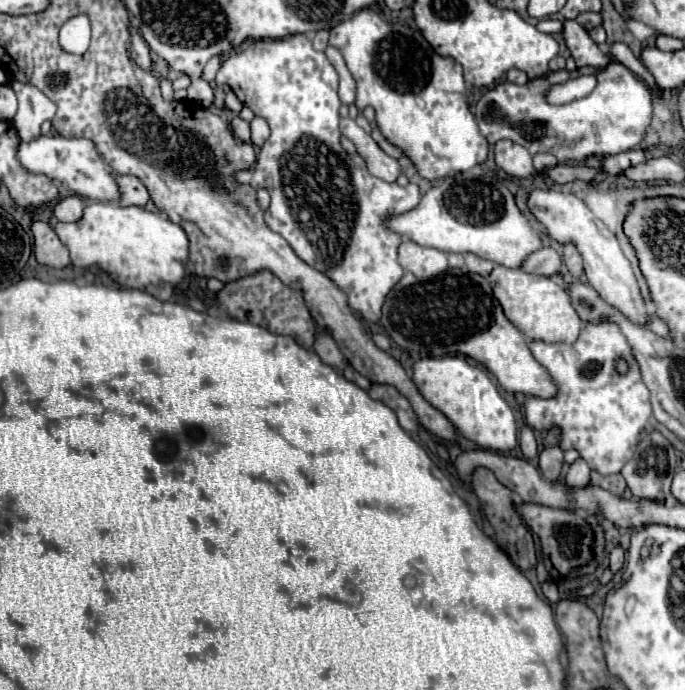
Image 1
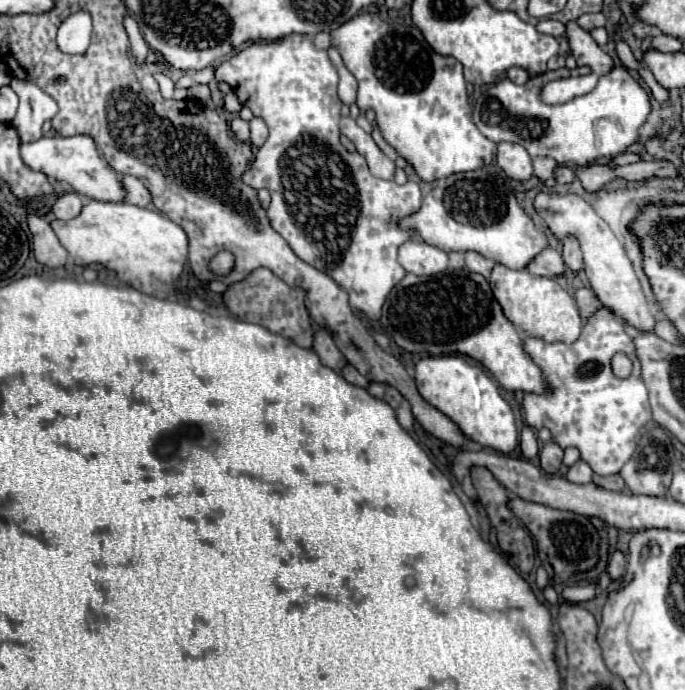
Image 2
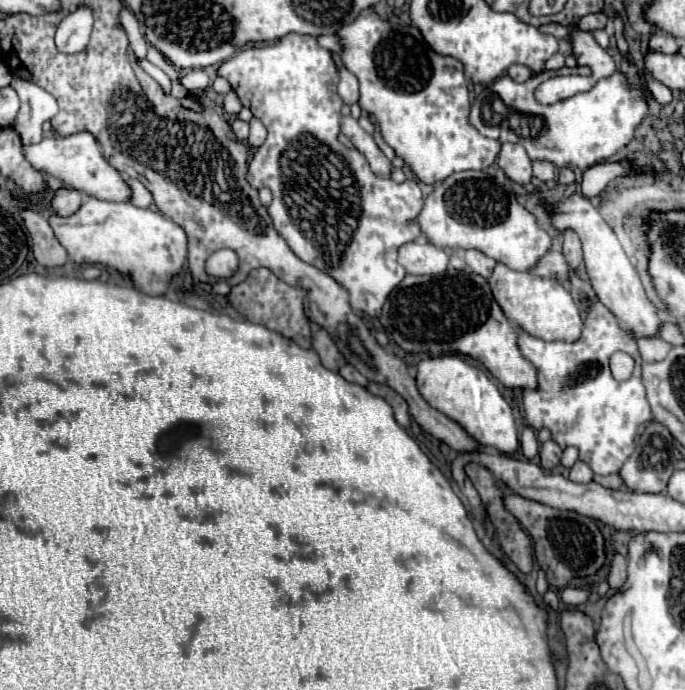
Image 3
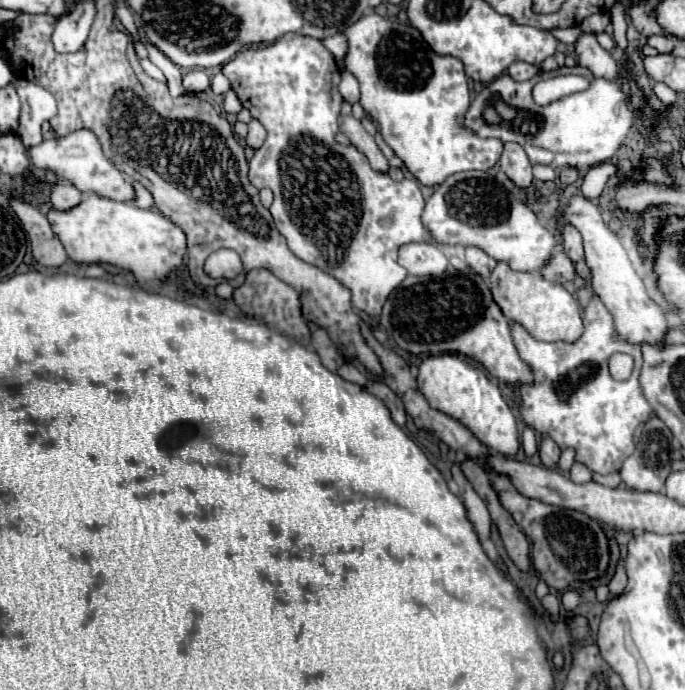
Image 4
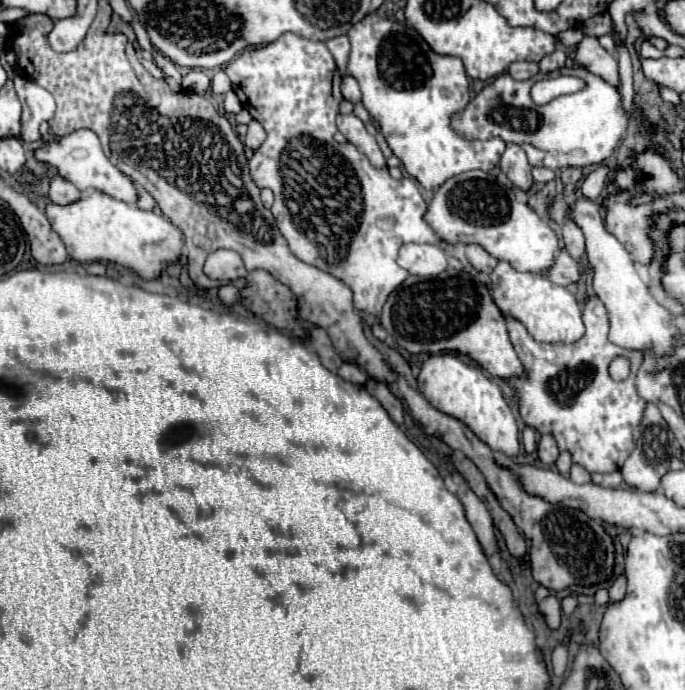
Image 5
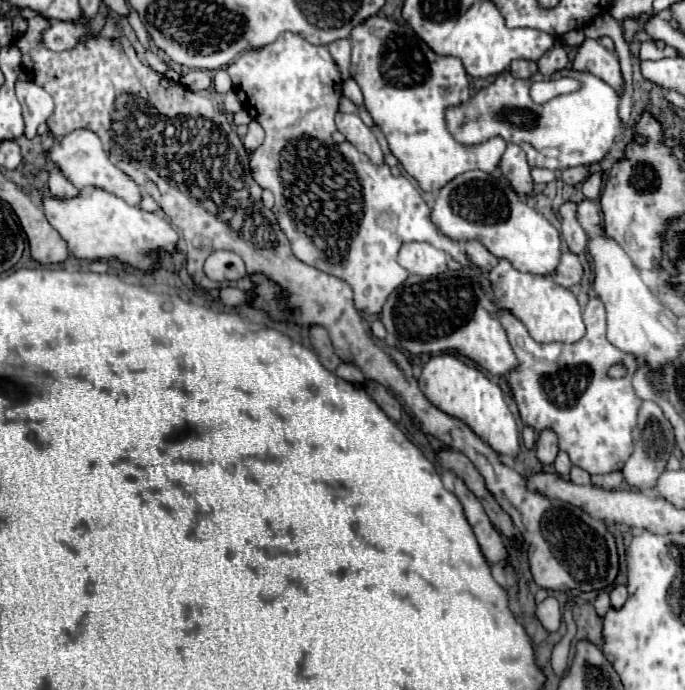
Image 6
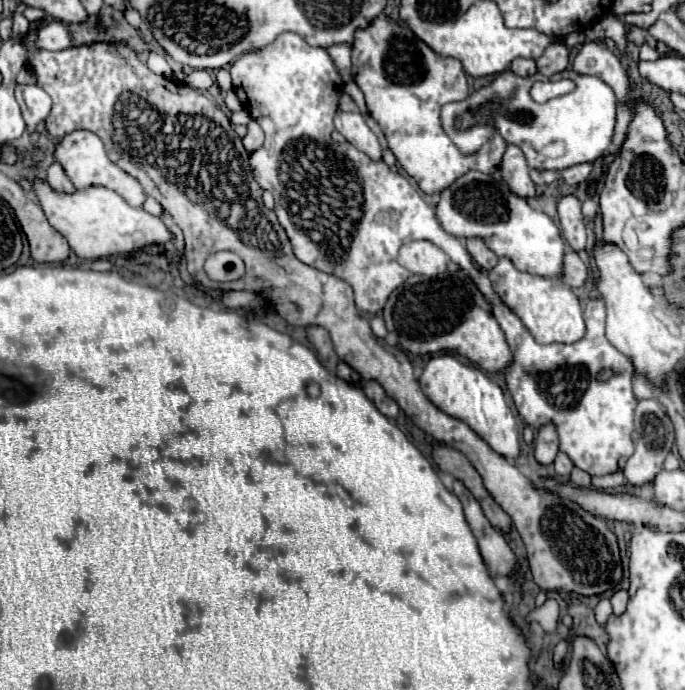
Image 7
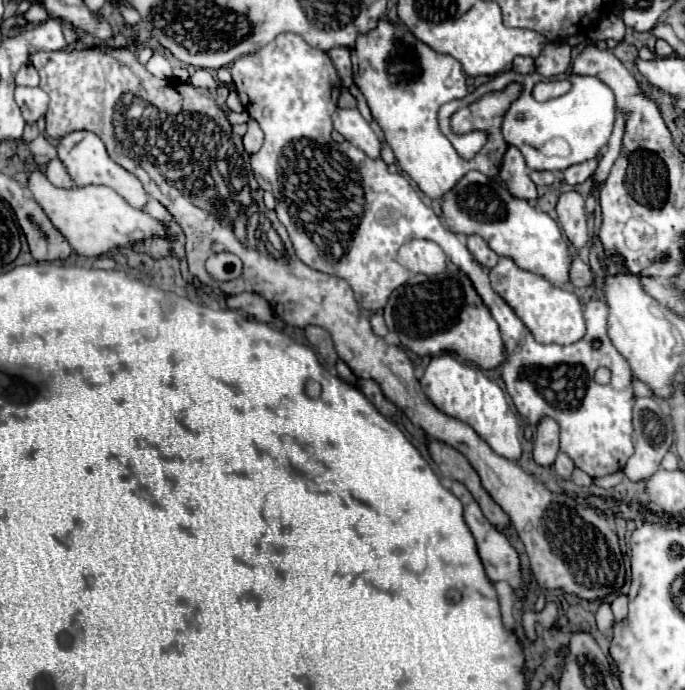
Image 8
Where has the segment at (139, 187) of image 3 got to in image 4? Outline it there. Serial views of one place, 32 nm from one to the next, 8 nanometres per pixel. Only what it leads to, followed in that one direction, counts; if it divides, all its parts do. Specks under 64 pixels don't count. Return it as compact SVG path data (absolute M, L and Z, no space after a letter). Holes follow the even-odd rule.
M134 182L134 190L136 190L136 200L134 200L134 204L136 204L138 208L152 208L152 206L154 206L154 198L150 196L150 192L148 192L142 184Z

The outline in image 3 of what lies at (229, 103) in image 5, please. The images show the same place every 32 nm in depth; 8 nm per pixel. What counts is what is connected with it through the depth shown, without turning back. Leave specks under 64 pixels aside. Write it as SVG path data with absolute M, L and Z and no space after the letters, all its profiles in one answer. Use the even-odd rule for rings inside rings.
M232 90L224 96L224 110L226 110L228 114L238 114L238 112L242 110L242 104L240 104L238 96L236 96Z

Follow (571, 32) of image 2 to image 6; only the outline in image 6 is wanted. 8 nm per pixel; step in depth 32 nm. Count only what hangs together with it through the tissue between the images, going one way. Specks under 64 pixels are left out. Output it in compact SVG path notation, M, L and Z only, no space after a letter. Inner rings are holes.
M584 40L584 44L578 48L578 54L574 58L574 70L590 72L598 78L602 78L606 84L610 84L618 96L624 92L624 78L620 70L618 58L606 50L598 40Z

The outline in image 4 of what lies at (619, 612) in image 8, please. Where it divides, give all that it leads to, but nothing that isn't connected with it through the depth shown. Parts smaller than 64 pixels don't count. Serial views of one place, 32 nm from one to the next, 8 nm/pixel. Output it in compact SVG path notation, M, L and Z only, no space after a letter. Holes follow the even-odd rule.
M624 564L618 566L618 570L616 570L614 578L610 580L608 588L610 588L610 596L612 596L612 598L618 598L618 596L624 594L624 588L626 588L626 572L624 572Z

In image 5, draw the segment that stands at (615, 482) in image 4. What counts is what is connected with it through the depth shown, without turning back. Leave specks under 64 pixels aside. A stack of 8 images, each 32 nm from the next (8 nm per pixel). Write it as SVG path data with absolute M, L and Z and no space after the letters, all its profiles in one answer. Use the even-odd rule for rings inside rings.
M612 472L612 474L594 474L594 482L604 486L604 488L618 488L622 484L622 474Z

